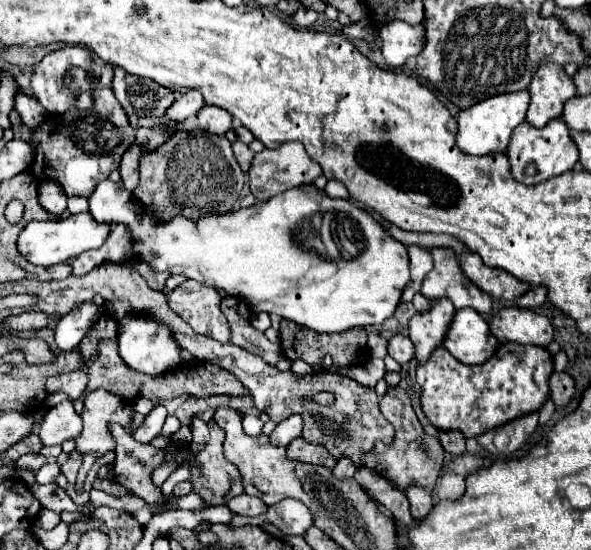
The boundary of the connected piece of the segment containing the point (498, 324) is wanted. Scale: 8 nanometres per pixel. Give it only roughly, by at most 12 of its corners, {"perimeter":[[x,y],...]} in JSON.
{"perimeter":[[507,307],[489,319],[501,341],[547,347],[553,327],[541,313]]}

